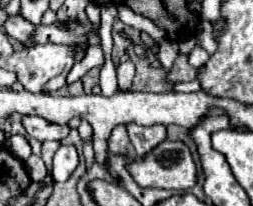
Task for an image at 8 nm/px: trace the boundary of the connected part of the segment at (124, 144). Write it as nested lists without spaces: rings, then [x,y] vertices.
[[[117,126],[109,136],[109,152],[115,156],[129,156],[129,136],[125,126]]]

